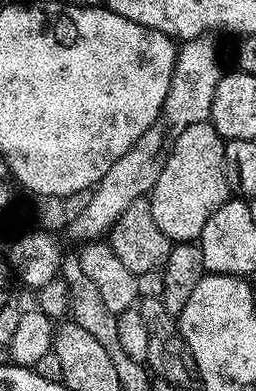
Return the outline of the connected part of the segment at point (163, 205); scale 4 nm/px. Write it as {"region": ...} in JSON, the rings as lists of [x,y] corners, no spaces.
{"region":[[[210,122],[194,124],[185,129],[170,145],[166,153],[163,169],[149,193],[149,203],[153,222],[157,222],[157,230],[165,234],[172,242],[198,241],[201,230],[205,230],[205,222],[213,218],[213,214],[229,198],[229,189],[225,170],[223,169],[223,145],[225,141],[217,134]]]}

